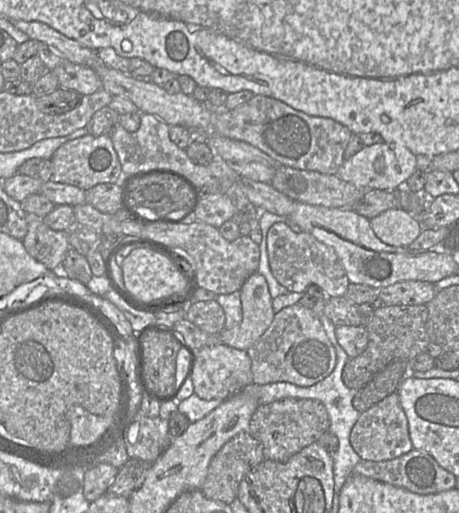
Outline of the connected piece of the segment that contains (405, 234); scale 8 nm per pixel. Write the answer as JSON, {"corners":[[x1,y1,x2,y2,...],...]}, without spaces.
{"corners":[[388,209,370,219,370,225,382,242,396,247,408,247,423,229,419,219,403,209]]}

